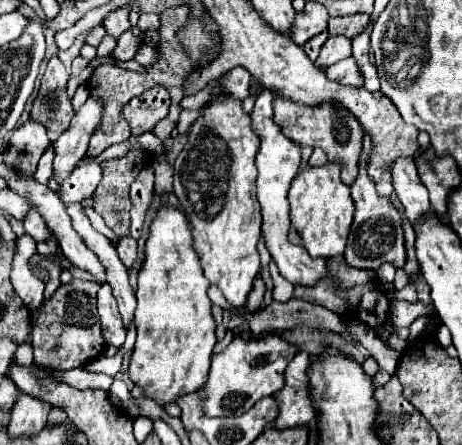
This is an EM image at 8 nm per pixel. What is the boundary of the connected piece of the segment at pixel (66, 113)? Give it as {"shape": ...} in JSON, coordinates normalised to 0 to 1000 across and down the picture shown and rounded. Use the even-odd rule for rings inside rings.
{"shape":[[[115,126],[102,139],[102,157],[89,175],[89,198],[67,247],[67,265],[80,265],[102,283],[106,310],[115,319],[128,310],[132,292],[141,292],[149,283],[149,270],[158,265],[158,243],[141,207],[145,180],[145,153],[123,126]]]}

